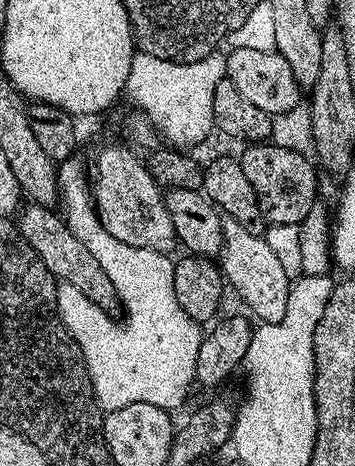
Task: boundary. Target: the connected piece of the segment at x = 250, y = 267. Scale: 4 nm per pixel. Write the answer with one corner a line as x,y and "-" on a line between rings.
224,217
221,218
222,233
224,234
224,244
218,256
220,270
224,273
227,286
236,290
236,295
249,307
247,310
253,316
257,315
260,323
281,323
286,313
286,305
288,304
288,289
290,286
290,278
288,279
288,271
284,268
284,263
280,260
280,255
267,243
264,235
255,235
246,229
242,229
242,225
238,225
238,221

